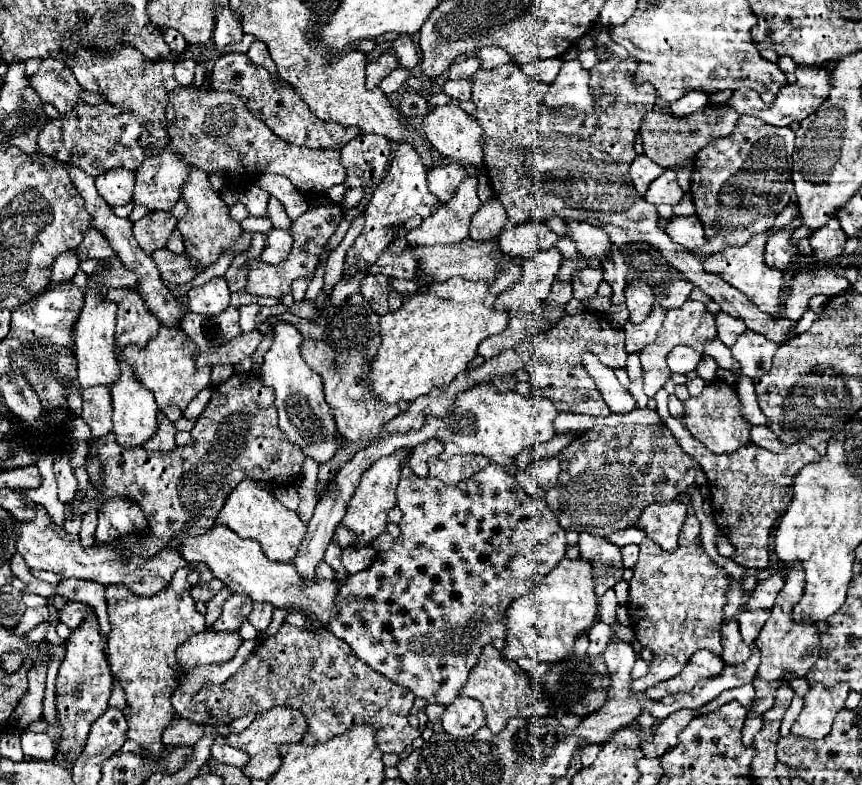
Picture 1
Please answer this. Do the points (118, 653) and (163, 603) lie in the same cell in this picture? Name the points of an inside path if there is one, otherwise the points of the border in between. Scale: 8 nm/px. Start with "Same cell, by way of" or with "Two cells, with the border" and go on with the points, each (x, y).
Same cell, by way of (137, 635), (142, 613)

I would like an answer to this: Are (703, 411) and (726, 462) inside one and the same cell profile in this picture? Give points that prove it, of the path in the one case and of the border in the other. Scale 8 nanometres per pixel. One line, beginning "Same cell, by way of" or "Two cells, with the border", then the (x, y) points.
Two cells, with the border (684, 424), (691, 432), (691, 435), (713, 453), (732, 453), (738, 451), (741, 447), (752, 444)

